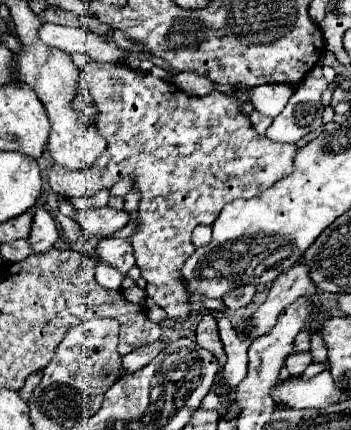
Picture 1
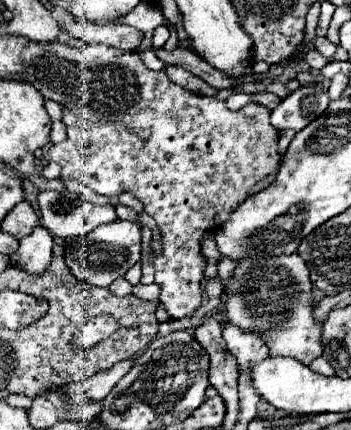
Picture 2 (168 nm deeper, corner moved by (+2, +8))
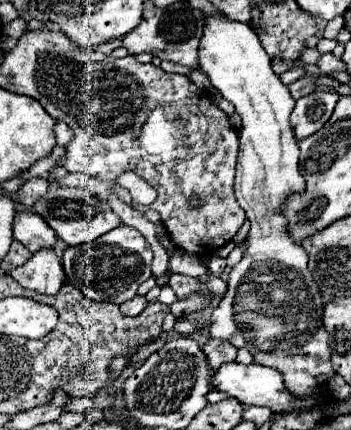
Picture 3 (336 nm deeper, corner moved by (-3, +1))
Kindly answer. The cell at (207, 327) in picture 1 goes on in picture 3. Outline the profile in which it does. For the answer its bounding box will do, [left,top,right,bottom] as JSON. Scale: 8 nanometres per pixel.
[203,339,237,369]

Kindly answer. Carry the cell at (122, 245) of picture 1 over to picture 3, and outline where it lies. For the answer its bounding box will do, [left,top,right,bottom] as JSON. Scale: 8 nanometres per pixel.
[63,223,153,305]

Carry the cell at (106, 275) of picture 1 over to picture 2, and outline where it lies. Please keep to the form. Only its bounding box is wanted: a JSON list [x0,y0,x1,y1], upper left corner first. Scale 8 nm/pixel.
[110,278,132,296]

